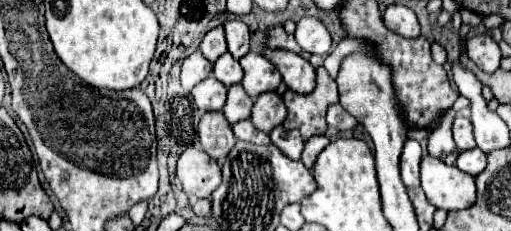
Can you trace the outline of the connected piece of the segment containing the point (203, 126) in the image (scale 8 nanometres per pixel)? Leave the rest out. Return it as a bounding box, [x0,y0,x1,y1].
[198,111,238,161]

